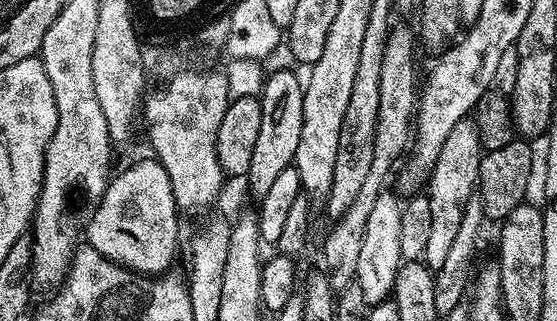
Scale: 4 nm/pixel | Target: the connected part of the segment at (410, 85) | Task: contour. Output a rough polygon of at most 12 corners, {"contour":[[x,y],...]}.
{"contour":[[392,27],[371,172],[325,240],[334,289],[354,283],[363,230],[411,140],[415,32]]}

